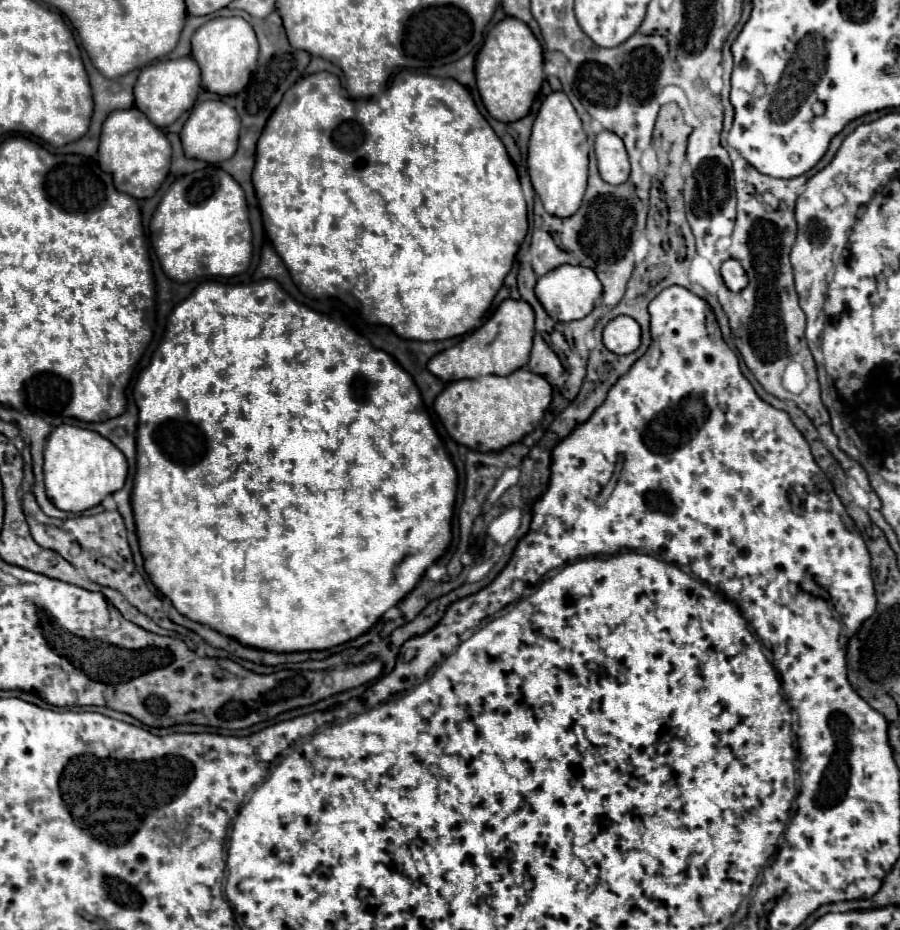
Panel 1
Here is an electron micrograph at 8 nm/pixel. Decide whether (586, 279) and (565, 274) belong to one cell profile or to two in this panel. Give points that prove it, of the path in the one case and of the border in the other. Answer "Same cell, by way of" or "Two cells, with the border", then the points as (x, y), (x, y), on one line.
Same cell, by way of (576, 281)

